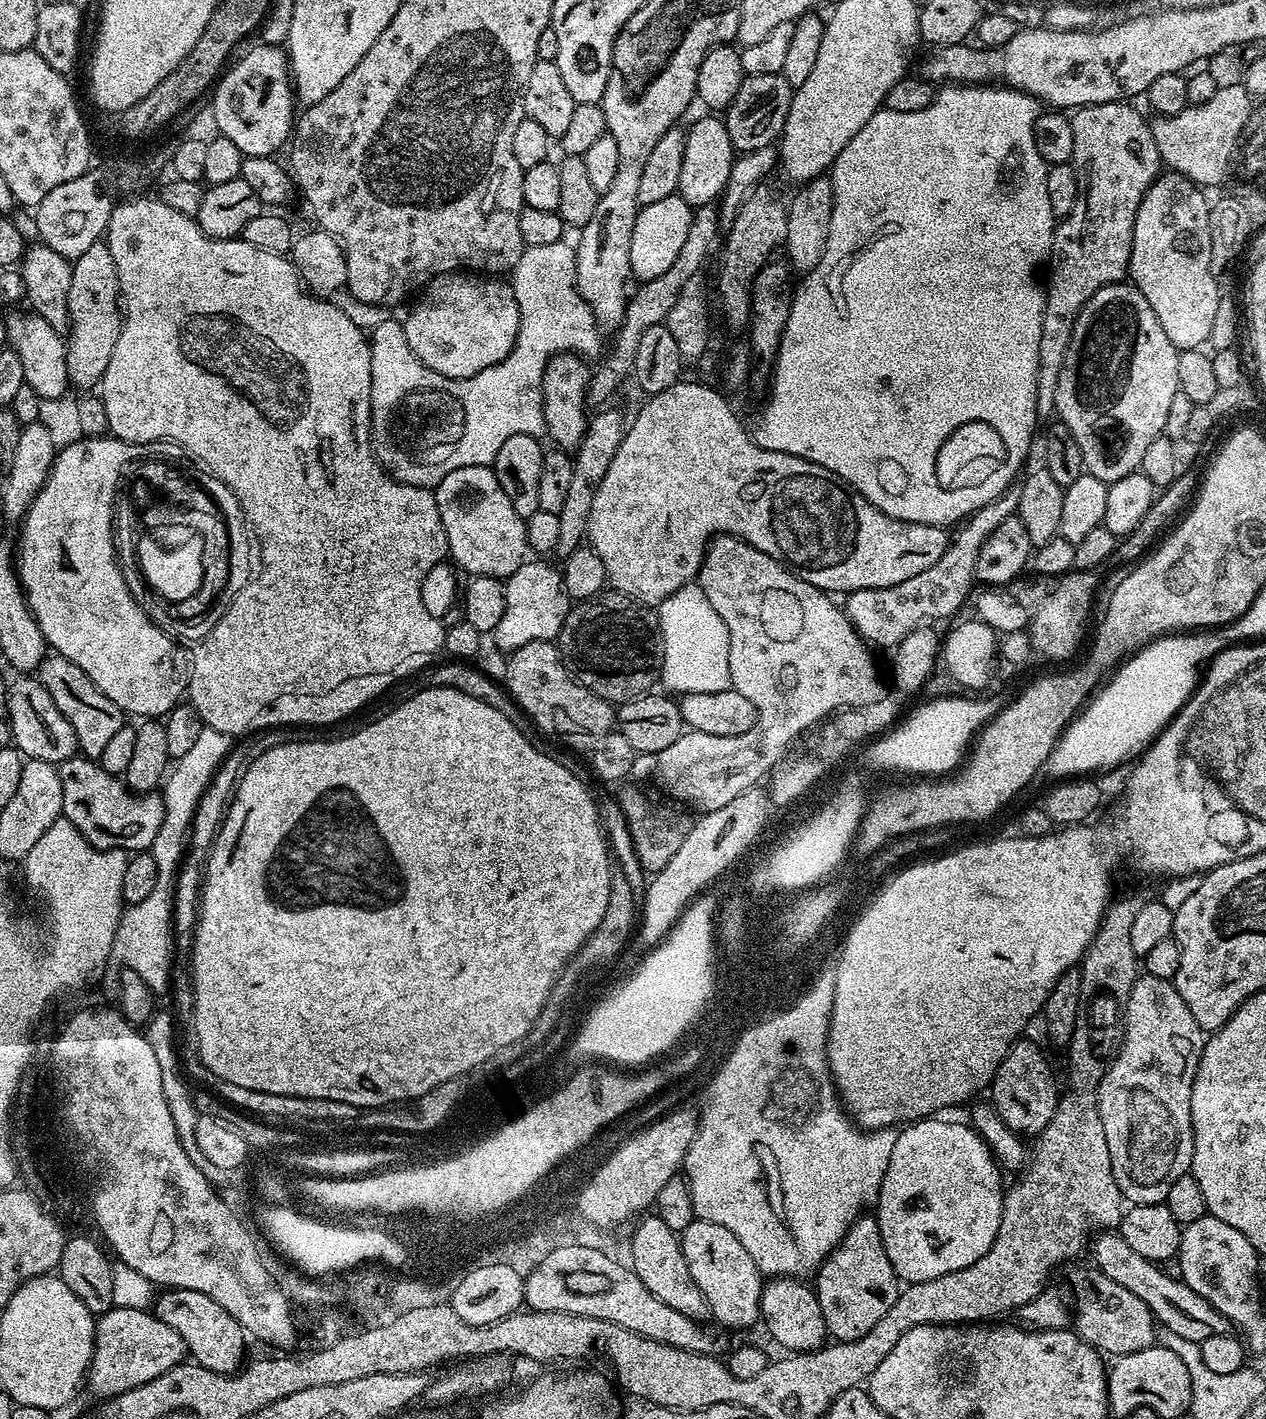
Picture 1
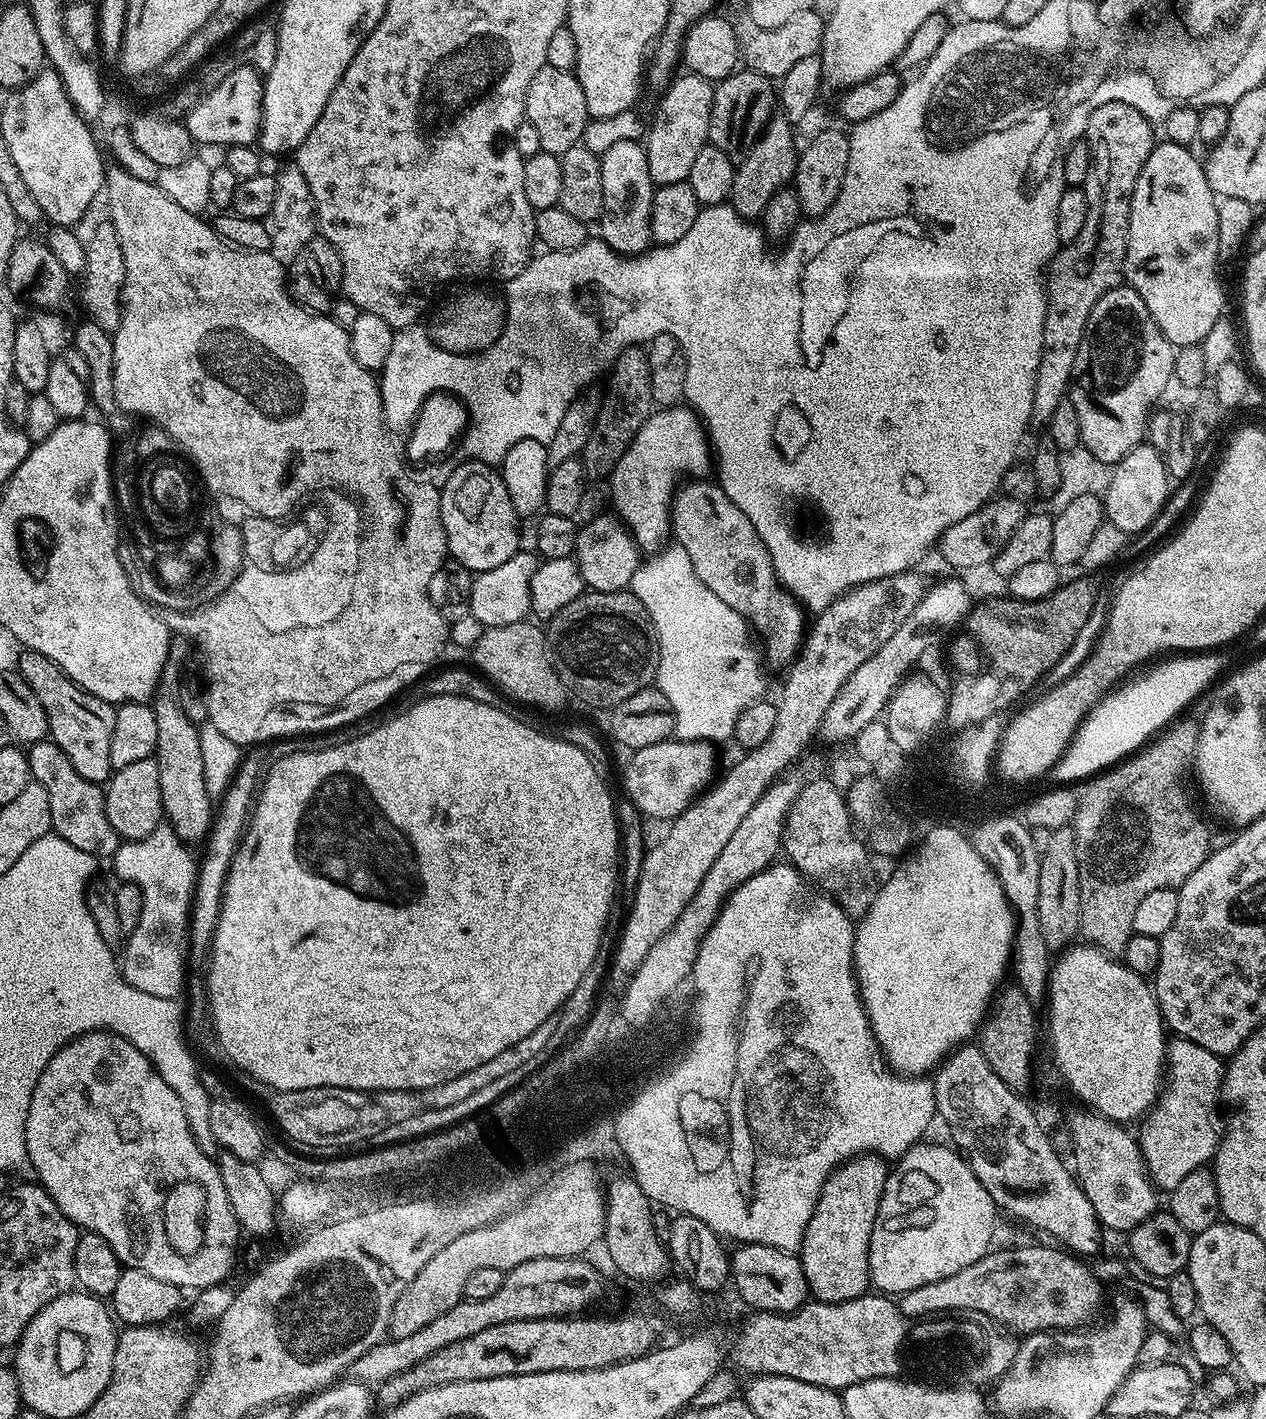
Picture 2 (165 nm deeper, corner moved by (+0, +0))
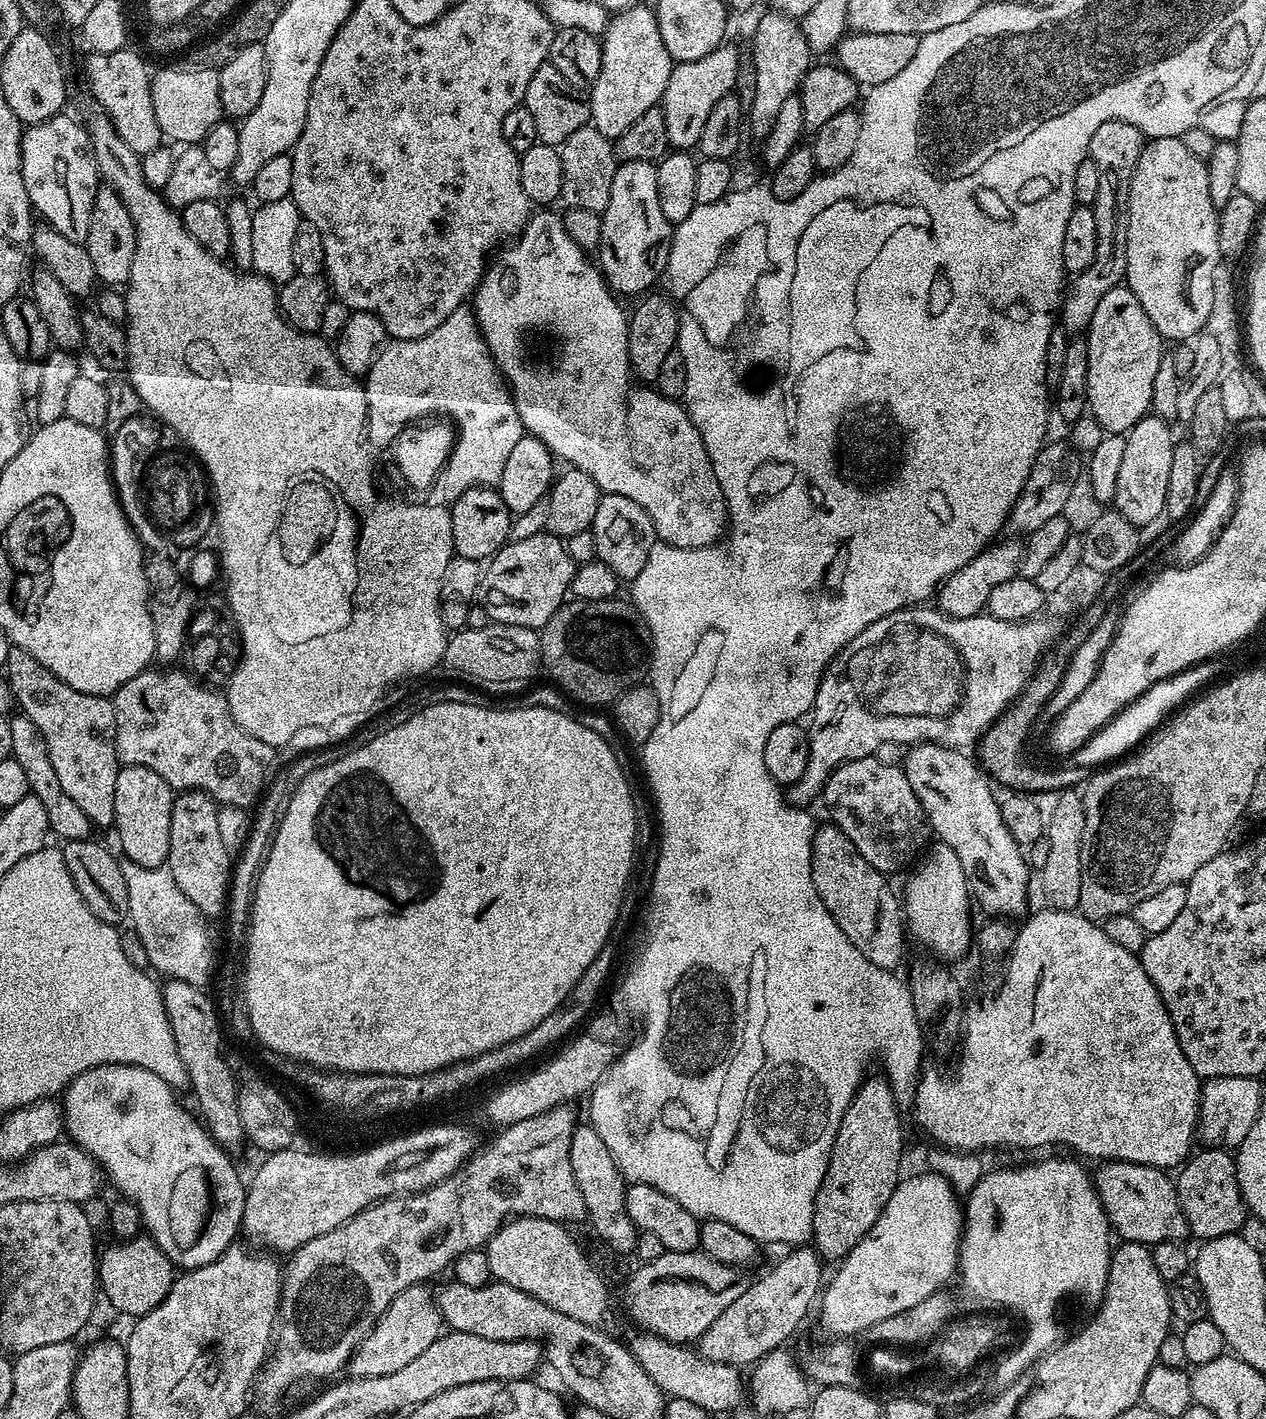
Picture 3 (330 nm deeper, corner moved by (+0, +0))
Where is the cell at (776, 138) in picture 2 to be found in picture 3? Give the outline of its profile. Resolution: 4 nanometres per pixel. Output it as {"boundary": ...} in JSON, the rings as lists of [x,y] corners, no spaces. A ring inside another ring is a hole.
{"boundary":[[[768,10],[752,32],[750,59],[755,73],[755,97],[747,111],[746,123],[753,131],[754,140],[762,142],[770,134],[774,118],[778,118],[778,109],[786,103],[786,98],[797,95],[804,75],[814,63],[814,53],[808,49],[800,25],[793,17]]]}

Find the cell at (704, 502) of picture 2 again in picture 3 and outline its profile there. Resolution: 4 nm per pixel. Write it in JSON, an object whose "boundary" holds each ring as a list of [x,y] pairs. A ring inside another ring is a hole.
{"boundary":[[[552,210],[537,212],[540,213],[537,216],[535,213],[529,219],[524,229],[520,231],[518,239],[509,243],[489,263],[483,278],[480,280],[480,285],[476,287],[474,293],[474,301],[476,300],[474,315],[480,326],[480,334],[484,337],[488,353],[494,358],[496,367],[500,369],[500,375],[504,377],[512,393],[512,401],[516,403],[516,409],[524,423],[525,433],[543,442],[552,451],[553,457],[557,461],[565,460],[565,465],[590,474],[590,478],[594,478],[594,482],[600,488],[601,493],[622,494],[622,498],[631,498],[633,502],[638,502],[638,506],[642,506],[642,510],[646,510],[646,514],[650,514],[650,522],[654,522],[656,539],[659,543],[669,544],[675,548],[708,548],[725,535],[728,526],[728,504],[722,494],[722,486],[718,486],[714,466],[706,454],[702,434],[694,426],[688,409],[680,400],[666,398],[662,393],[657,392],[655,387],[645,386],[633,376],[630,354],[628,353],[629,313],[626,308],[624,312],[623,306],[619,304],[621,301],[608,287],[604,273],[593,261],[592,264],[588,261],[591,260],[589,253],[583,252],[578,246],[578,242],[574,242],[574,238],[570,238],[570,234],[566,234],[563,215],[557,214],[555,216]]]}

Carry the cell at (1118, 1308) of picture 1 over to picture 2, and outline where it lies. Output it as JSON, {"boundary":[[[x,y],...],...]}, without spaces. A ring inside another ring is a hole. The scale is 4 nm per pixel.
{"boundary":[[[1028,1244],[1025,1248],[997,1247],[978,1258],[978,1262],[966,1266],[966,1270],[950,1274],[950,1278],[938,1278],[938,1282],[926,1282],[926,1286],[903,1293],[898,1300],[900,1309],[910,1320],[928,1318],[933,1314],[955,1314],[958,1310],[982,1310],[982,1314],[990,1314],[997,1324],[1016,1334],[1079,1330],[1091,1325],[1104,1300],[1104,1292],[1100,1289],[1103,1288],[1102,1282],[1083,1259],[1063,1247],[1052,1247],[1056,1248],[1043,1248],[1040,1244]]]}

